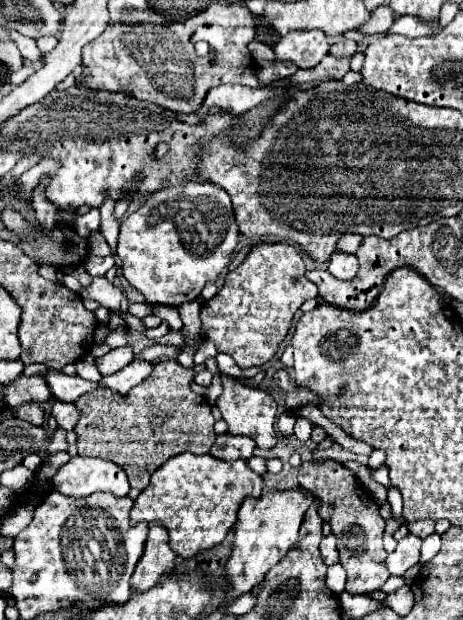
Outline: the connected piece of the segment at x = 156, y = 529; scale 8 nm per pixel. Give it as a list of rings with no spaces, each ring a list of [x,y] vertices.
[[[149,523],[145,553],[135,567],[135,573],[131,577],[131,587],[135,591],[151,589],[161,575],[167,575],[173,571],[175,557],[177,555],[169,547],[169,533],[165,531],[165,527],[157,523]]]

